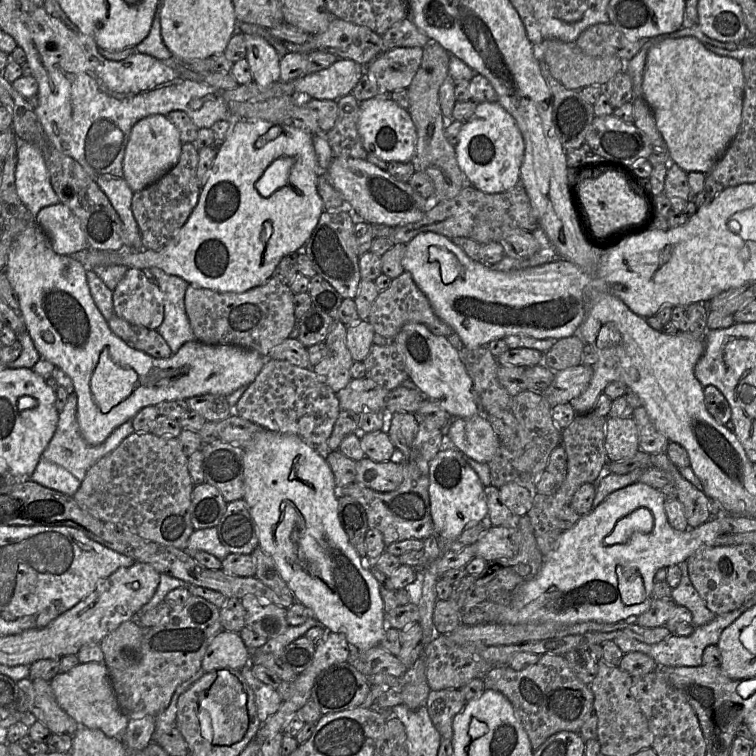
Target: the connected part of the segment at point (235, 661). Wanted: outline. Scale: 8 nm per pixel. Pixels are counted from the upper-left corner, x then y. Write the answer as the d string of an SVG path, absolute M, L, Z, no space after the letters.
M223 630L208 646L202 670L205 673L226 667L241 670L250 665L251 653L238 633Z

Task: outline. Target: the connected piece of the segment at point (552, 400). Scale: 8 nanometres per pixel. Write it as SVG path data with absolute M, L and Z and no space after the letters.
M586 364L572 366L555 373L552 384L542 393L551 407L566 404L582 395L593 376L593 367Z

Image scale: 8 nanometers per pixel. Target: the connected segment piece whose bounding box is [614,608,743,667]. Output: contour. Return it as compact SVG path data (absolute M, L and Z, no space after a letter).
M738 608L728 613L716 615L709 623L696 627L692 634L688 636L671 634L656 644L646 644L629 637L618 637L614 639L614 643L624 654L641 652L650 656L659 666L697 667L703 664L702 655L704 649L709 645L717 645L722 631L732 624L742 613L743 608Z

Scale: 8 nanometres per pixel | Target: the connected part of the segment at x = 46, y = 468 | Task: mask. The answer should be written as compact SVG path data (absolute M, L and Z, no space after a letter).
M43 457L29 479L69 496L73 496L81 485L81 481L65 468L47 461Z

